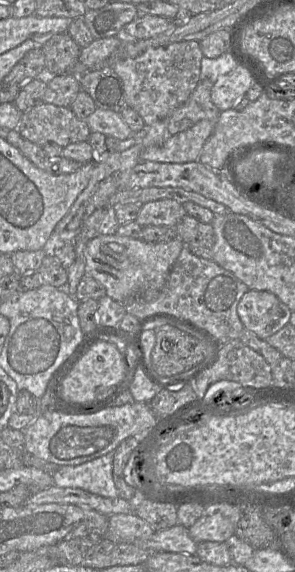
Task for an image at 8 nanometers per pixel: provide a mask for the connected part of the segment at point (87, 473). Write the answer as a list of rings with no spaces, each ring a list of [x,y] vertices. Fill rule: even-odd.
[[[113,452],[73,466],[60,466],[53,475],[54,486],[79,488],[105,497],[119,497],[113,481]]]

